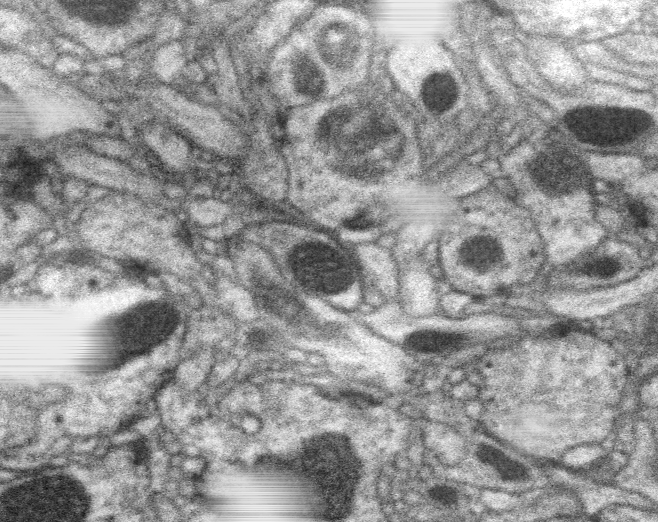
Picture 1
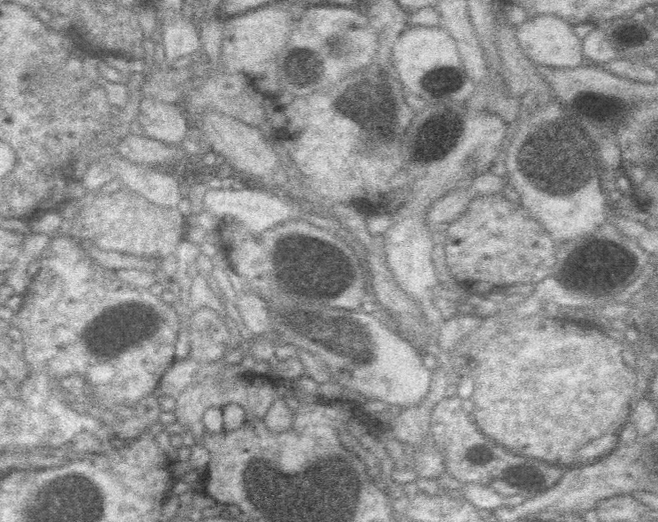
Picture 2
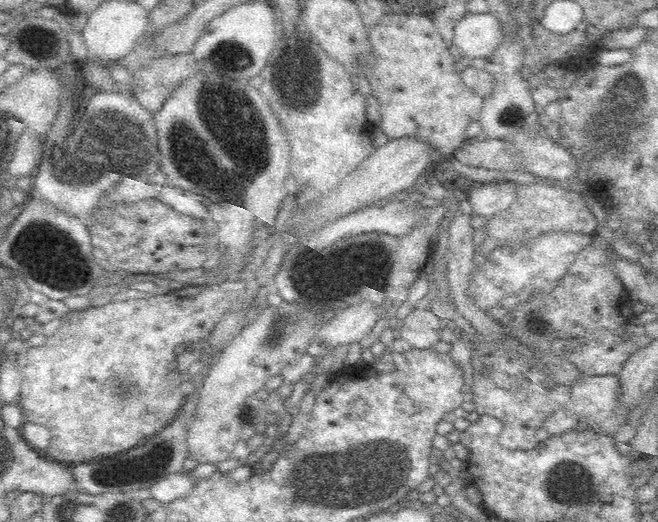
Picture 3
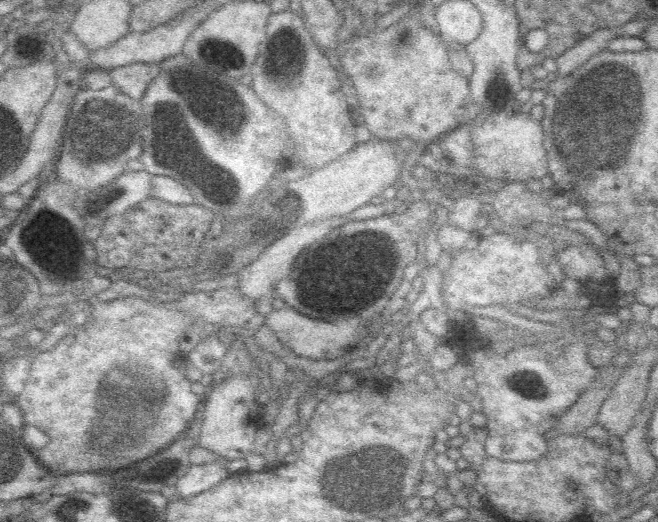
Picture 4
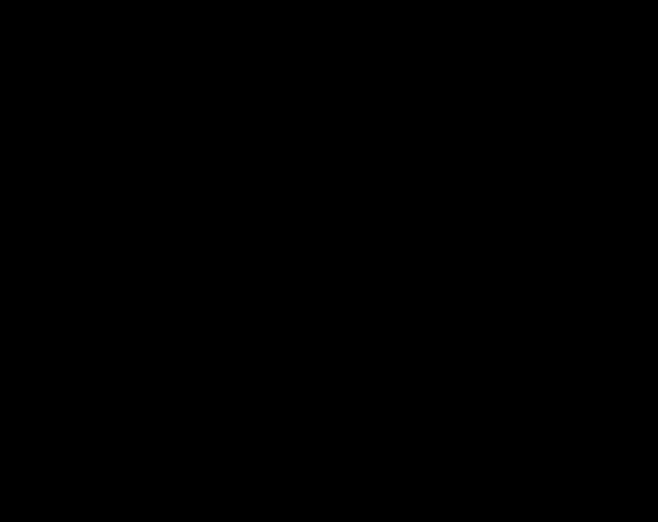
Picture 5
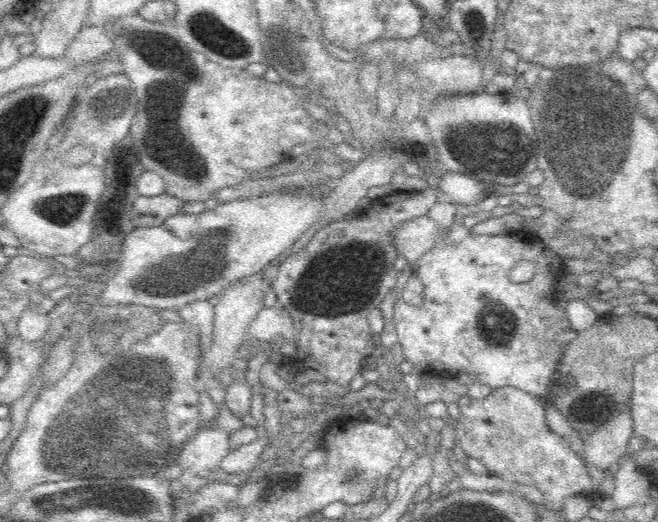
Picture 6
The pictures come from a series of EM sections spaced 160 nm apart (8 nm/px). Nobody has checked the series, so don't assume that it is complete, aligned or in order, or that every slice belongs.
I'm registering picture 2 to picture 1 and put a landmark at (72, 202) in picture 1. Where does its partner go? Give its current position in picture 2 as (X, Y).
(78, 201)

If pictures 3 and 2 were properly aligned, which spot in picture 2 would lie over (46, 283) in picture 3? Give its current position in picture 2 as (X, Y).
(609, 288)

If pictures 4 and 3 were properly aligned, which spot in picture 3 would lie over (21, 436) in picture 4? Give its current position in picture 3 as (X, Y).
(13, 429)

